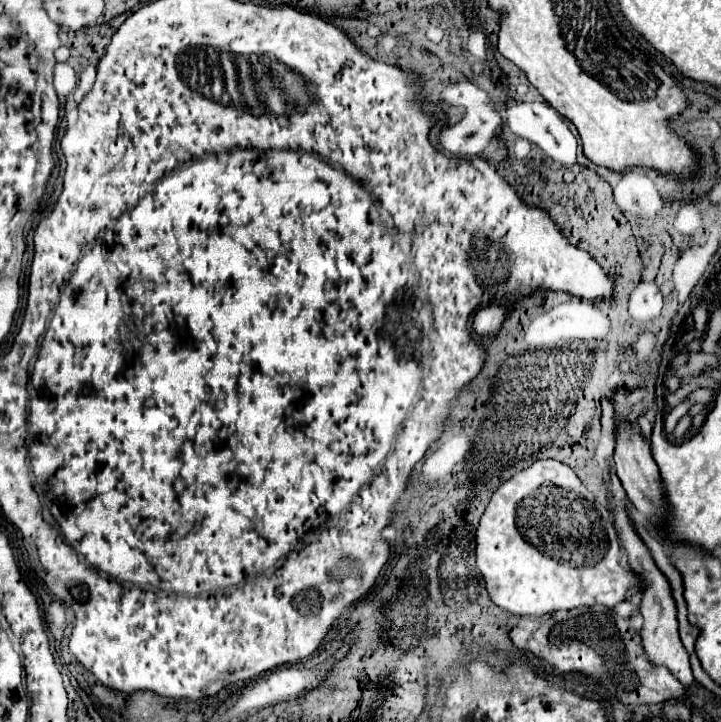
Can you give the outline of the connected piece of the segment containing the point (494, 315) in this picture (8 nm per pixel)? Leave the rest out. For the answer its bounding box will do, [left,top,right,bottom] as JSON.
[473,305,507,335]

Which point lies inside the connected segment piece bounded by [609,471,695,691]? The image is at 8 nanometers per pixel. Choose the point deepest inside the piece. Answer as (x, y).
(661, 642)

